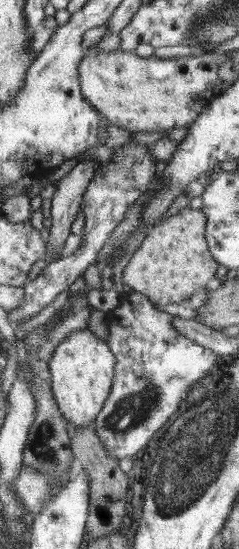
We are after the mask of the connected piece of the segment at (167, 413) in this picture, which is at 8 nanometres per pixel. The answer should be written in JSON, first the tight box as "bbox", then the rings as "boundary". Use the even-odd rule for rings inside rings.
{"bbox":[94,291,214,460],"boundary":[[[137,291],[121,295],[119,306],[108,313],[108,324],[113,332],[108,336],[107,342],[117,358],[117,364],[111,394],[98,414],[94,427],[100,440],[106,444],[106,448],[116,460],[132,458],[132,454],[144,450],[148,442],[154,438],[154,434],[164,426],[164,422],[178,410],[178,404],[184,402],[186,390],[196,380],[208,374],[208,368],[214,364],[212,350],[194,344],[184,334],[174,330],[172,319],[176,317],[178,316],[158,310],[148,296]]]}

